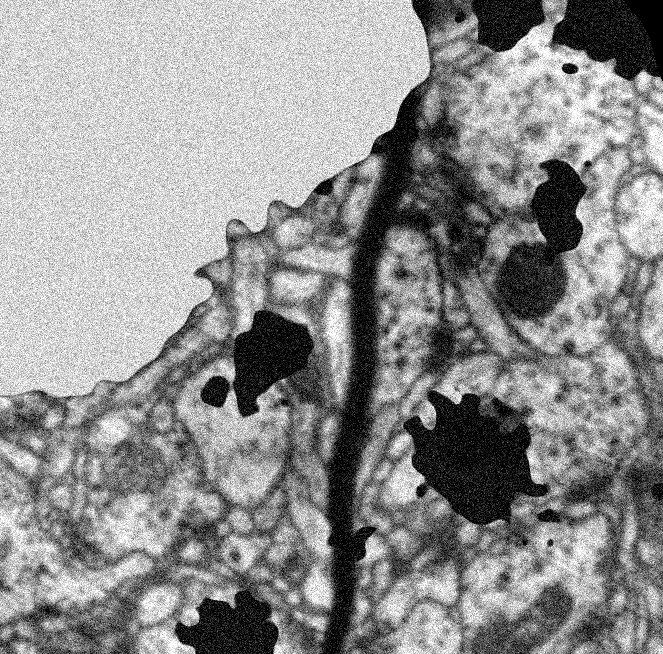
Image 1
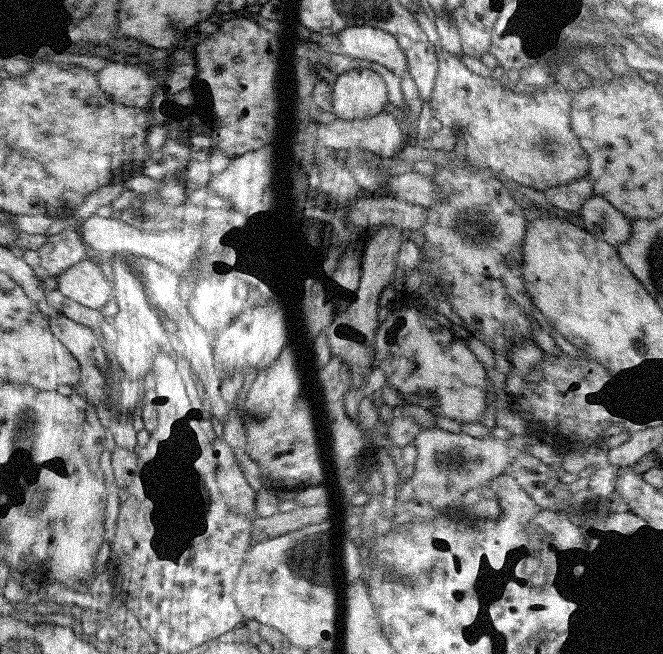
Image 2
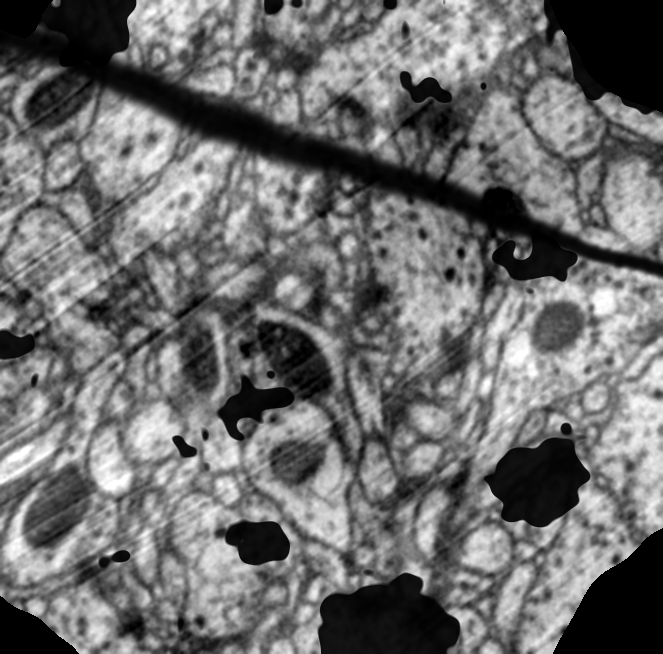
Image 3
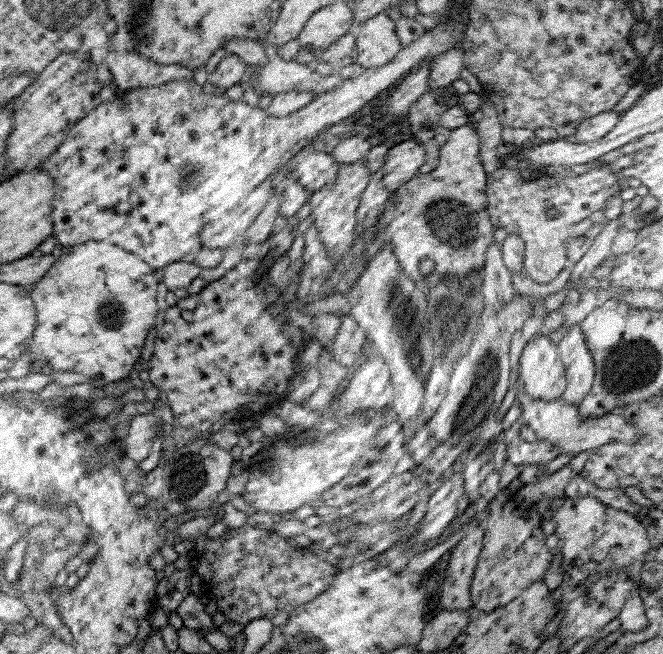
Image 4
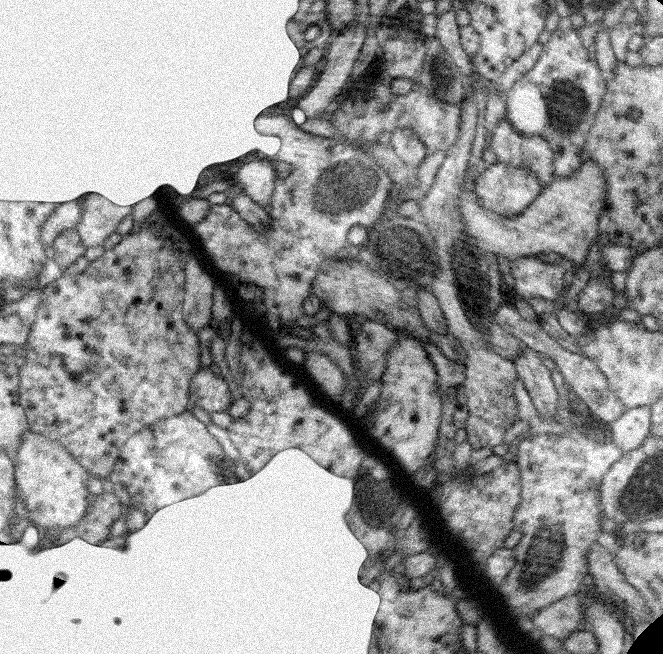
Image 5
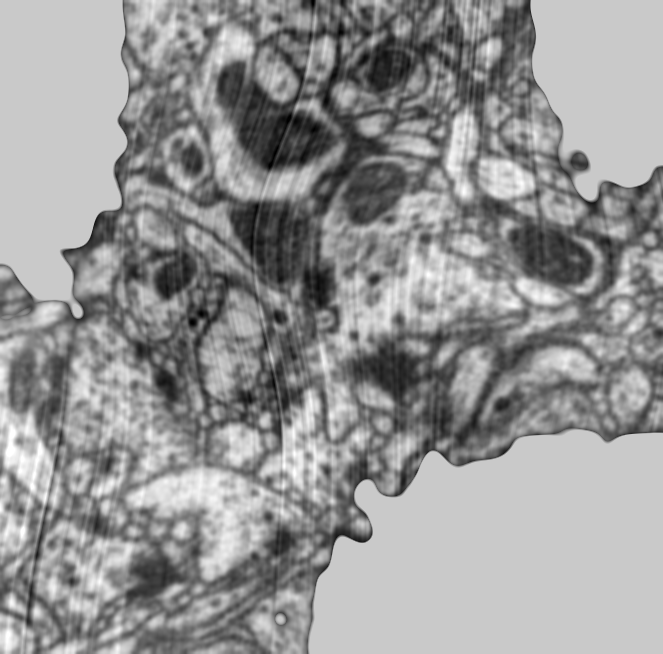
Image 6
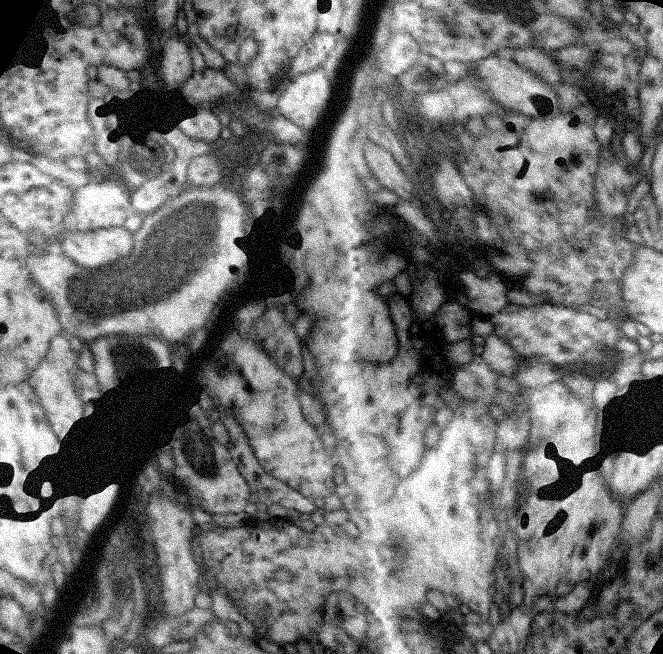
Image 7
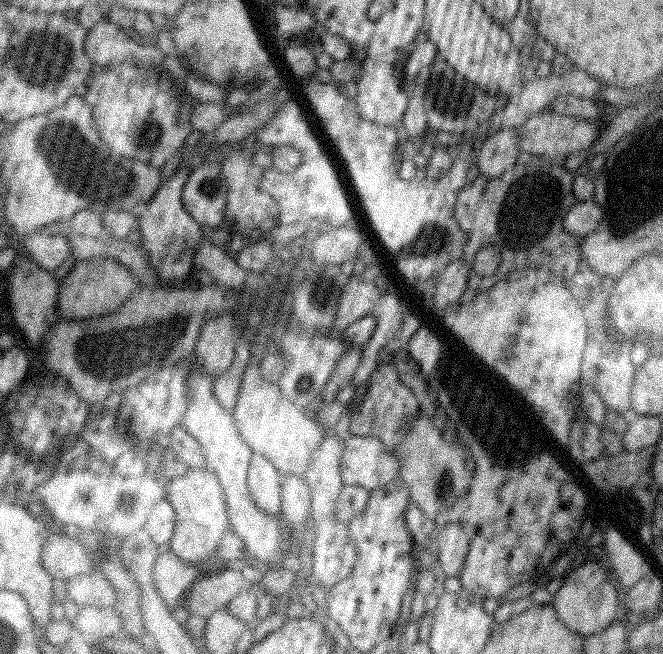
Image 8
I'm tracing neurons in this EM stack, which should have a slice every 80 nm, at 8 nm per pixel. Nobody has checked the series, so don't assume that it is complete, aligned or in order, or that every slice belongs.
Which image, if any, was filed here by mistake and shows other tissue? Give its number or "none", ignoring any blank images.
8

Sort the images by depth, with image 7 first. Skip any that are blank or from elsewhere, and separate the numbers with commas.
7, 6, 5, 4, 3, 2, 1

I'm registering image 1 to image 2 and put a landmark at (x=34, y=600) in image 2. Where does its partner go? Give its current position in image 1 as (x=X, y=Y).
(x=628, y=567)

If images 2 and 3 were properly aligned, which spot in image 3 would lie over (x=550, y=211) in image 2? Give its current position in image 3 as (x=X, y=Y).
(x=89, y=199)

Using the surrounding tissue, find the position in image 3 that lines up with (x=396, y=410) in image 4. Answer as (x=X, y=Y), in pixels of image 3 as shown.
(x=265, y=288)

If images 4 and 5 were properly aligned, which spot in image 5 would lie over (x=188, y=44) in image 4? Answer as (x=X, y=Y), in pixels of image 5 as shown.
(x=25, y=269)

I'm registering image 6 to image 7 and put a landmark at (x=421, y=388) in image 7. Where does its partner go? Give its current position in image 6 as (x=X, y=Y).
(x=323, y=474)

